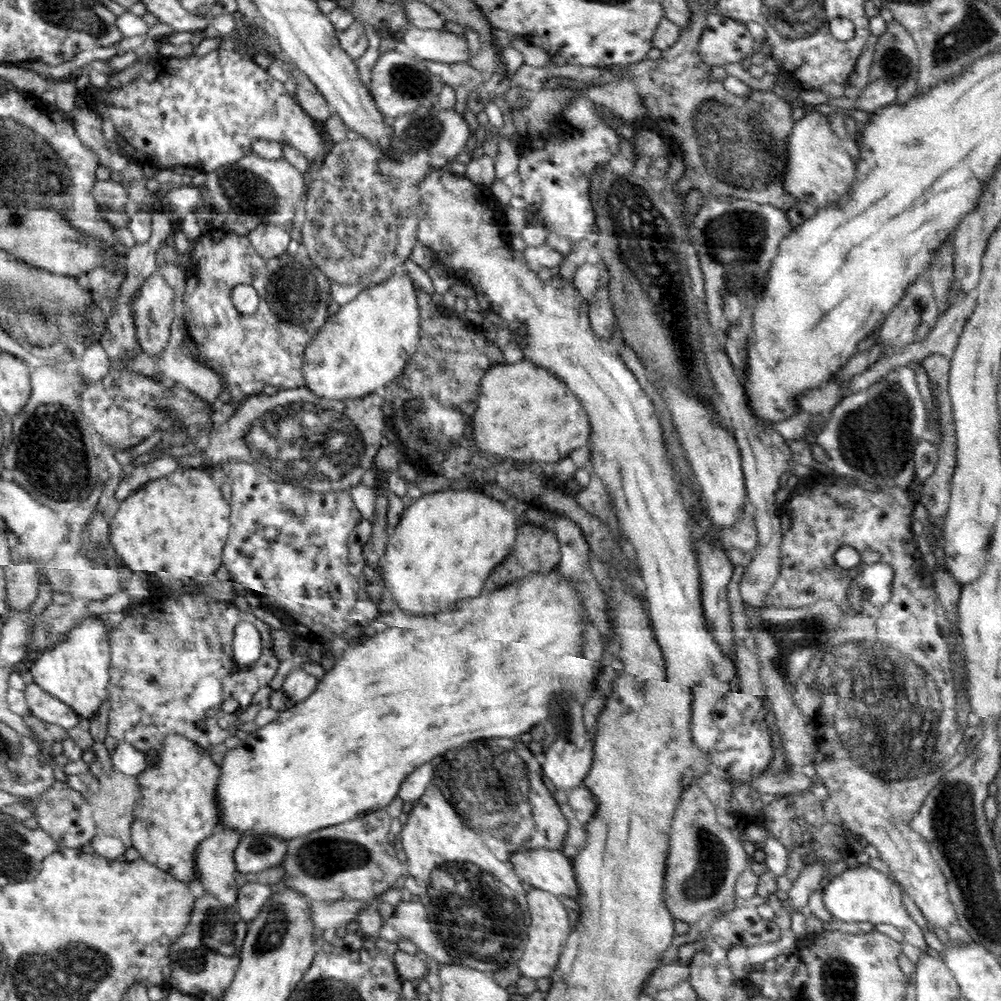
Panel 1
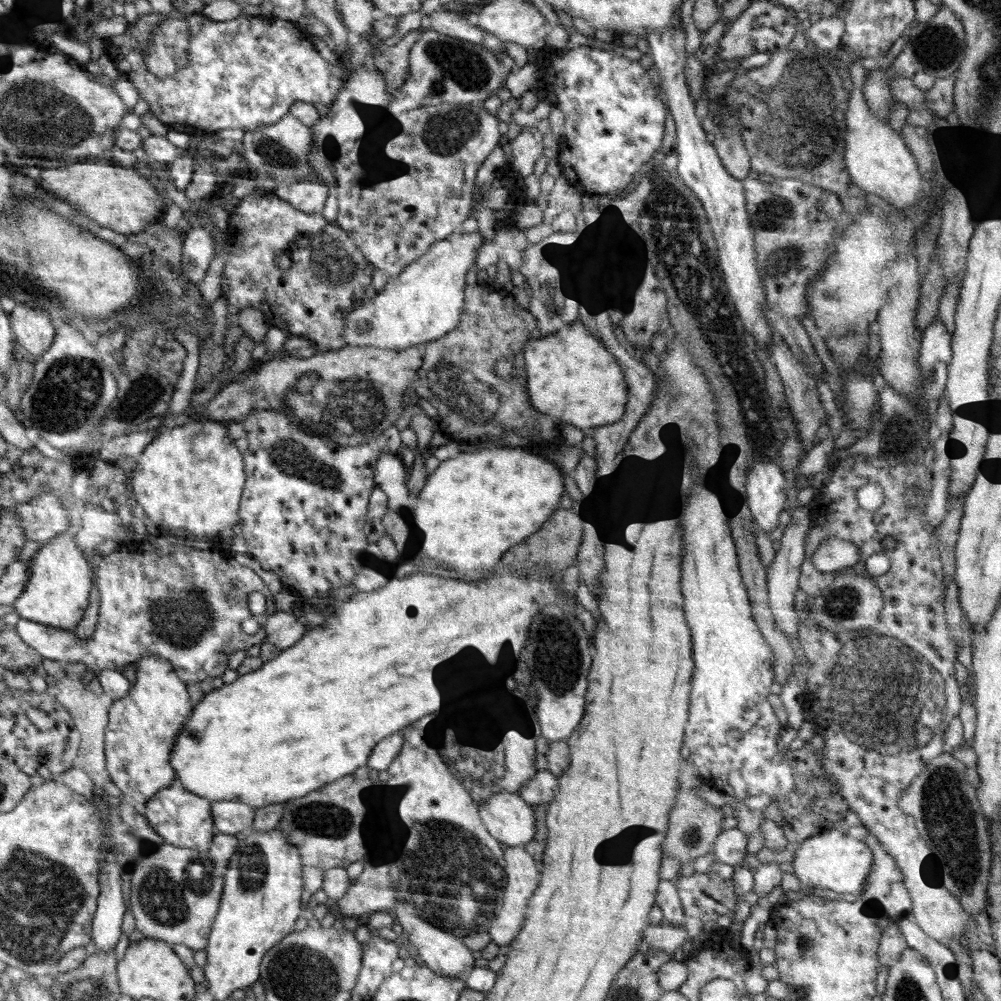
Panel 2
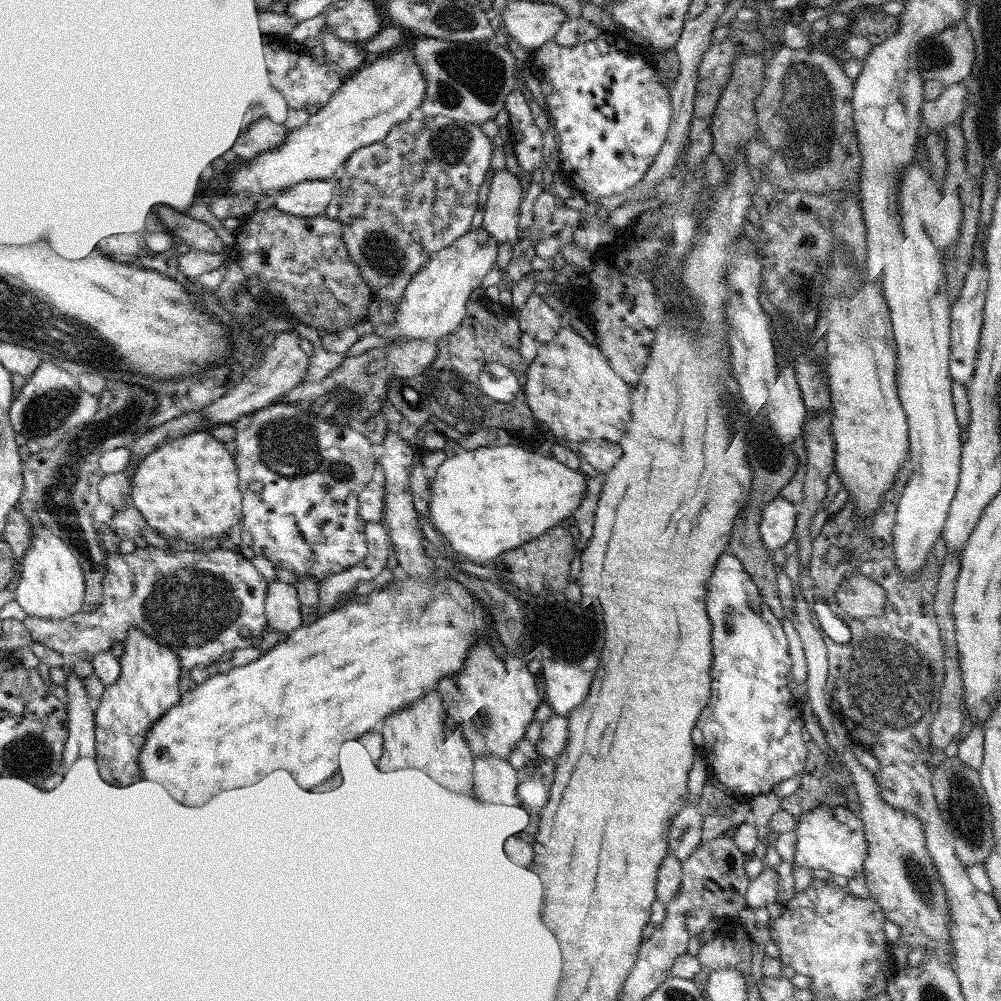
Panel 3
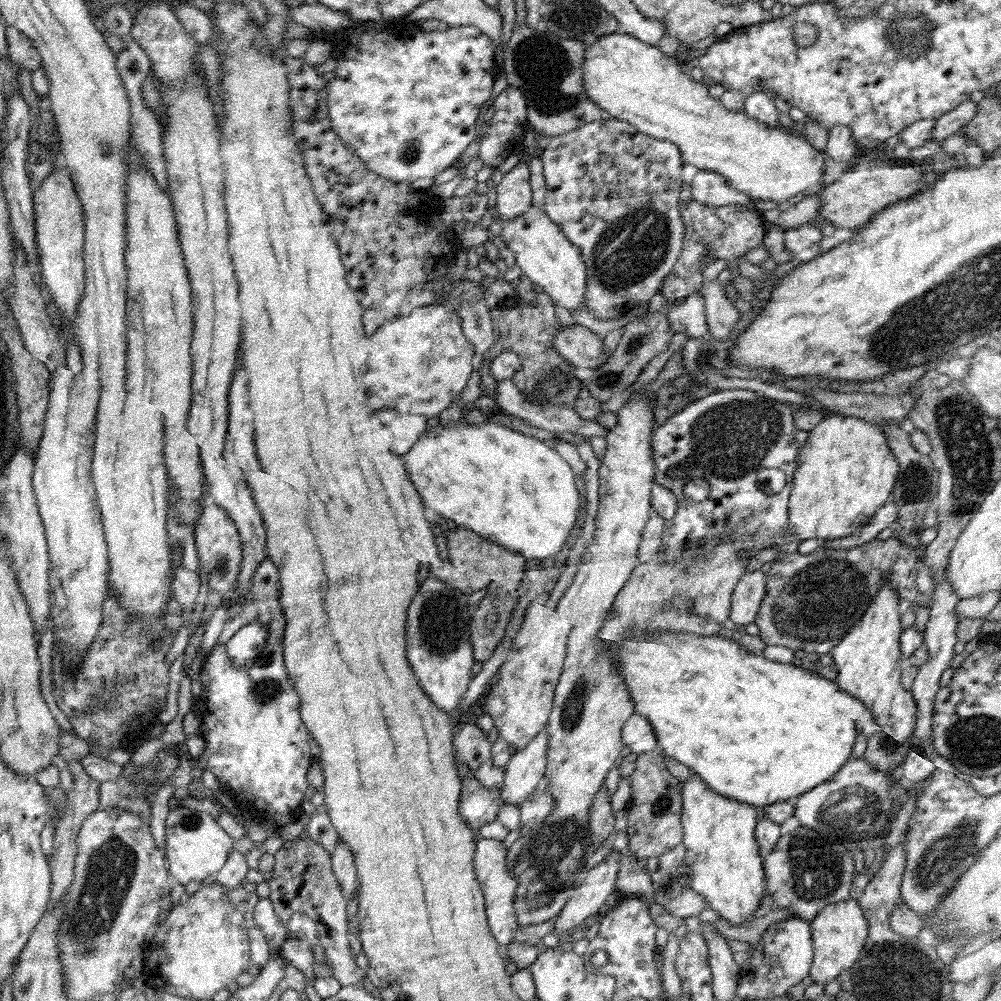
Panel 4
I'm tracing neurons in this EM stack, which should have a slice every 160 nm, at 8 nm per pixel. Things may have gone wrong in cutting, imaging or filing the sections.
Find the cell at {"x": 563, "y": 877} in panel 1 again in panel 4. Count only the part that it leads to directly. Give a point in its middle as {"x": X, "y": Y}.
{"x": 523, "y": 771}

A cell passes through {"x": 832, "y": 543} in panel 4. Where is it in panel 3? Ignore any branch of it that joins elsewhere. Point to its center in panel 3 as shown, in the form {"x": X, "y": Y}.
{"x": 127, "y": 524}

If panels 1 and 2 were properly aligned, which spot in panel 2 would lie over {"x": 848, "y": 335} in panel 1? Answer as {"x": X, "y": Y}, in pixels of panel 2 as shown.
{"x": 882, "y": 316}

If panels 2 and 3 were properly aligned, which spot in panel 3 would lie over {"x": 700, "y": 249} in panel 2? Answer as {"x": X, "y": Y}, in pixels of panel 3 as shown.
{"x": 690, "y": 279}

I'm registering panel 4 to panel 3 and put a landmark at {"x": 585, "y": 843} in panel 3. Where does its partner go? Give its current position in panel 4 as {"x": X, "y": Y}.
{"x": 418, "y": 860}

